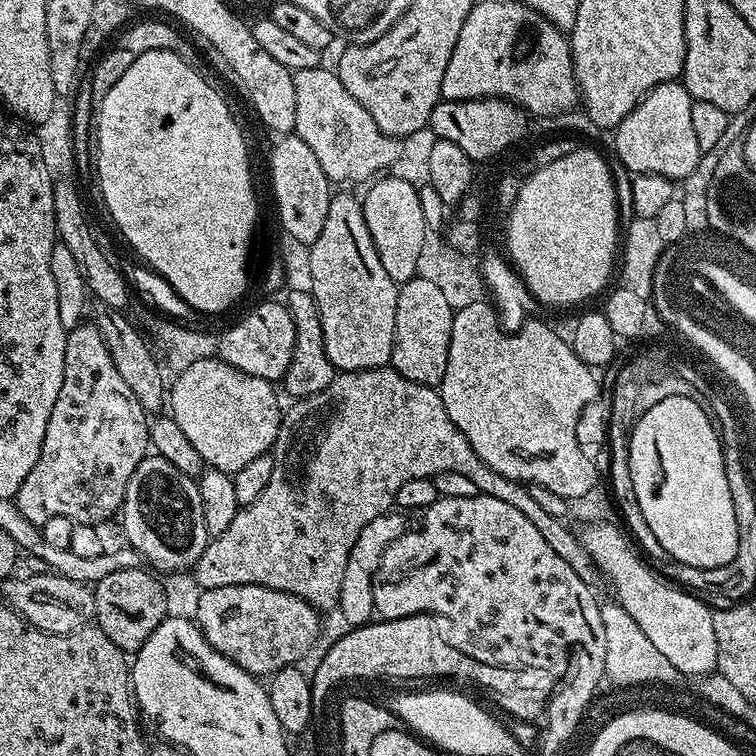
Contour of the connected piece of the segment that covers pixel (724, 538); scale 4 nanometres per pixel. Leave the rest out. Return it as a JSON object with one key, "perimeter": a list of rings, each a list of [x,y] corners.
{"perimeter":[[[664,400],[660,408],[652,408],[648,416],[644,416],[644,424],[636,428],[636,440],[632,440],[632,476],[636,476],[634,482],[634,494],[638,498],[638,506],[642,506],[642,518],[646,518],[646,526],[658,538],[658,542],[668,551],[669,557],[678,563],[689,564],[694,567],[722,567],[730,563],[738,550],[738,524],[735,521],[736,511],[734,502],[731,501],[730,486],[727,485],[726,470],[724,469],[723,448],[716,448],[716,440],[720,436],[712,436],[717,425],[707,408],[696,408],[696,404],[688,400]]]}

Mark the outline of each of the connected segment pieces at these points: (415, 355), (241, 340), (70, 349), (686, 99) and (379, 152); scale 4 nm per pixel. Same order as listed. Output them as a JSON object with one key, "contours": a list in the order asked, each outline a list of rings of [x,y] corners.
{"contours":[[[[413,276],[399,285],[398,306],[394,318],[394,346],[390,366],[410,382],[439,386],[446,374],[446,358],[450,354],[450,330],[453,310],[445,296],[425,278]]],[[[264,298],[261,304],[256,304],[237,324],[229,326],[225,332],[219,333],[220,349],[219,359],[225,360],[230,366],[234,366],[239,372],[250,374],[254,378],[283,381],[286,370],[290,366],[290,358],[294,354],[294,322],[290,318],[290,310],[287,303],[276,301],[276,298]]],[[[82,322],[77,328],[67,329],[62,390],[58,390],[58,402],[54,402],[54,410],[50,410],[50,422],[46,422],[46,438],[42,438],[42,454],[38,454],[38,462],[34,462],[34,470],[30,470],[30,474],[26,474],[26,482],[22,482],[22,486],[18,486],[18,494],[14,498],[18,510],[37,526],[42,526],[46,522],[50,522],[50,518],[58,518],[59,516],[75,520],[77,524],[103,525],[103,520],[110,519],[115,512],[117,515],[123,509],[124,495],[126,494],[126,486],[130,482],[130,474],[134,474],[137,466],[144,461],[145,456],[149,455],[149,423],[149,413],[145,412],[142,406],[139,405],[133,391],[130,390],[129,386],[126,386],[125,379],[118,374],[118,369],[114,366],[106,342],[103,341],[102,334],[99,333],[95,324]]],[[[671,80],[665,84],[659,84],[651,88],[640,99],[640,104],[622,118],[622,122],[614,129],[616,136],[615,159],[621,160],[627,166],[628,171],[635,174],[658,174],[673,182],[683,182],[695,167],[698,166],[702,155],[698,146],[698,138],[694,135],[694,126],[690,122],[690,106],[693,98],[683,83]]],[[[321,66],[310,70],[298,70],[292,73],[292,81],[294,82],[295,135],[300,136],[301,140],[314,150],[319,165],[322,166],[322,170],[330,181],[364,180],[363,182],[368,182],[377,174],[383,173],[399,158],[402,151],[401,141],[395,136],[386,136],[382,130],[378,130],[374,118],[366,114],[366,106],[362,106],[362,102],[358,102],[358,98],[354,98],[354,94],[346,90],[346,86],[342,86],[342,82],[331,67]]]]}

